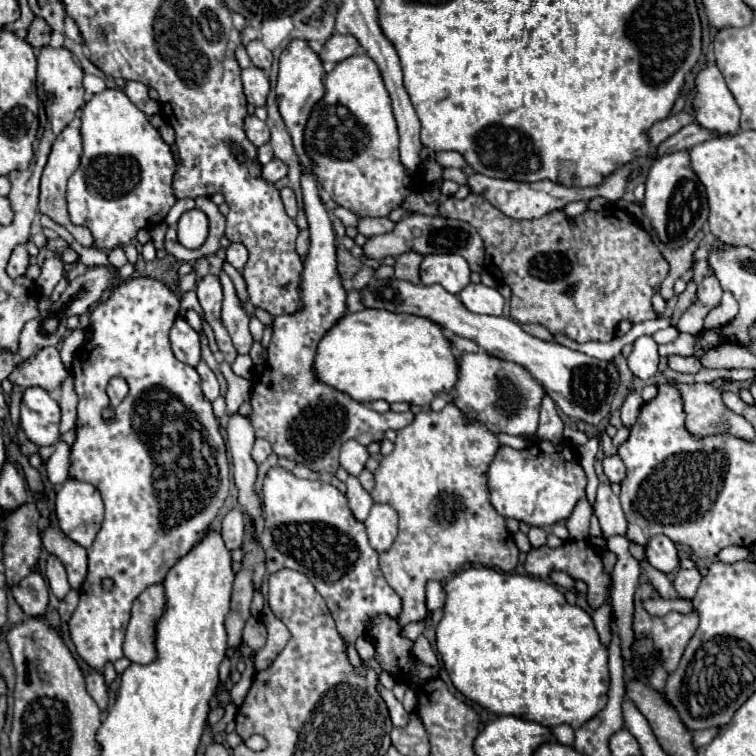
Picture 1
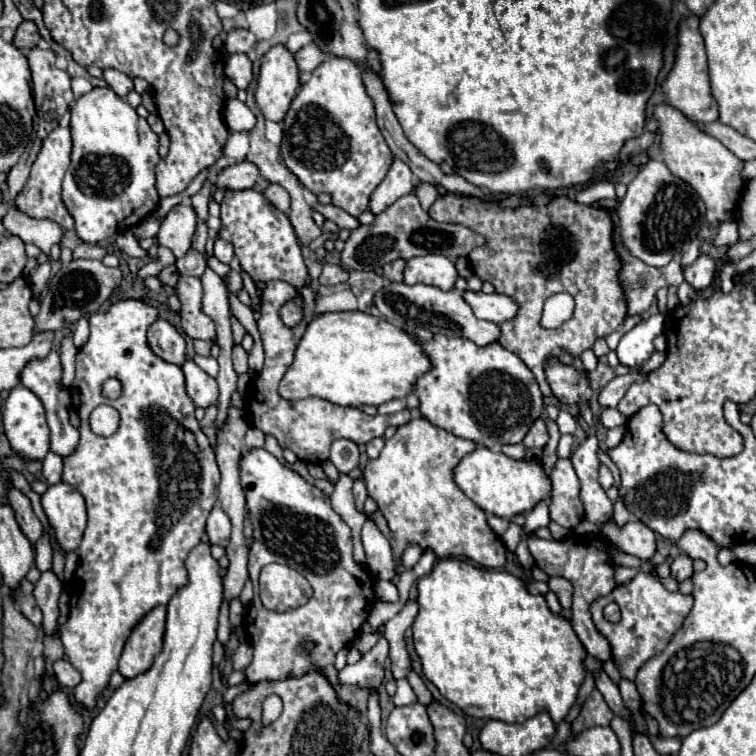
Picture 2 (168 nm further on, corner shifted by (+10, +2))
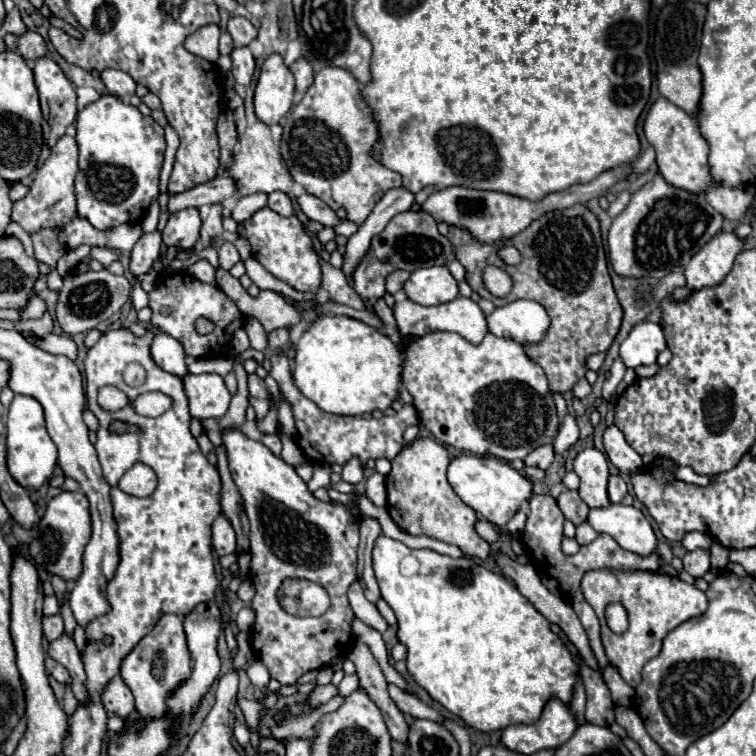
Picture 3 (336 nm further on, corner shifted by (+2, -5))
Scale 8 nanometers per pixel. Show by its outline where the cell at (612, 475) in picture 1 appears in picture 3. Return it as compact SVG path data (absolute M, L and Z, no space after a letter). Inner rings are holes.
M610 476L608 480L608 496L610 496L610 502L620 502L628 492L628 486L626 486L626 480L622 476Z

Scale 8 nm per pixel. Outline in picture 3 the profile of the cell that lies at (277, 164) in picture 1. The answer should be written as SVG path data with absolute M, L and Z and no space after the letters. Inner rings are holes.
M230 176L214 178L214 180L206 182L206 184L194 186L192 190L170 196L168 210L178 212L178 210L190 208L190 206L198 208L202 204L218 204L218 202L224 202L226 198L230 198L230 196L236 196L236 194L240 194L238 184Z

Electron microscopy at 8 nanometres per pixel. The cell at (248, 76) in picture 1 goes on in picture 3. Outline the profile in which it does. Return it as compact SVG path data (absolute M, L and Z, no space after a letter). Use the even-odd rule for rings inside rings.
M234 48L232 50L232 76L238 84L248 86L252 82L256 70L256 62L252 58L250 48Z

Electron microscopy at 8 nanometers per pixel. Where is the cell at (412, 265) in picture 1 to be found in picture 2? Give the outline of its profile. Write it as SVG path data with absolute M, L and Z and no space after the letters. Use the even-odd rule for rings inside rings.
M396 259L396 261L388 263L388 265L384 265L384 277L390 279L390 281L398 281L398 283L400 283L400 281L402 281L404 265L406 265L404 259Z

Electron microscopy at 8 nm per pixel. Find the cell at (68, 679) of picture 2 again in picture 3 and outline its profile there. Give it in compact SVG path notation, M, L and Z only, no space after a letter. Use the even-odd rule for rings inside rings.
M46 658L46 670L60 682L60 684L66 684L66 686L70 686L70 674L66 672L66 668L62 666L62 664L58 664L58 662L54 662L52 658Z

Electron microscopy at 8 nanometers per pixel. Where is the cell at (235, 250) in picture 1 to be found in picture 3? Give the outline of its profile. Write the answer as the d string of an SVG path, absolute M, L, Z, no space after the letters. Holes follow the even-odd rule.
M224 242L224 244L218 248L218 260L220 260L220 266L222 266L224 270L230 270L236 262L240 262L240 256L238 256L236 246Z

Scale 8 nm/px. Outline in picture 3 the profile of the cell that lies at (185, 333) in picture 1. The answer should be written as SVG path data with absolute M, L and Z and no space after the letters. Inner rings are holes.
M158 332L152 340L152 358L162 370L166 370L174 376L182 378L188 374L186 354L184 354L182 344L178 344L178 340L174 340L172 336L168 336L164 332Z

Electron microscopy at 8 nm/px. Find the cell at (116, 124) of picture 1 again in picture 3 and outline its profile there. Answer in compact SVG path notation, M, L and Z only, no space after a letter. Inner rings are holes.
M100 96L96 102L78 112L76 130L76 142L80 148L80 170L74 182L78 216L102 232L120 224L142 224L150 204L158 200L158 176L166 150L164 130L152 120L152 116L144 116L138 108L124 104L118 96Z

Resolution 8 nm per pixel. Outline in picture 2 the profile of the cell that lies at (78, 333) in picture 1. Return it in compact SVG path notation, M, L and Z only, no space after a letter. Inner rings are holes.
M50 351L46 357L42 359L32 359L24 365L22 373L20 373L20 383L24 387L28 387L44 405L46 409L46 419L48 419L48 427L50 427L50 451L54 451L60 457L68 457L76 451L78 447L78 439L80 433L78 429L74 429L70 425L70 393L66 387L62 387L62 363L60 363L60 355L56 351Z

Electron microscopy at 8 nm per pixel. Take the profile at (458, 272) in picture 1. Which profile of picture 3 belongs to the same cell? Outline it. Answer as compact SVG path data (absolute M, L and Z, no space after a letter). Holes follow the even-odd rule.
M446 266L418 268L404 284L404 292L418 304L434 306L454 300L458 296L458 282Z

